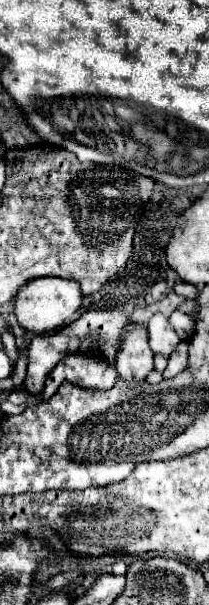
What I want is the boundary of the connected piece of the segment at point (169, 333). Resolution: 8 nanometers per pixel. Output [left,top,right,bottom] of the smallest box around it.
[146,314,180,356]

